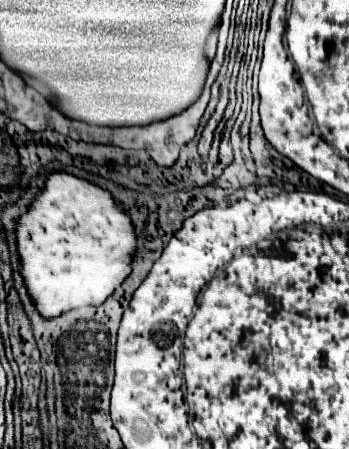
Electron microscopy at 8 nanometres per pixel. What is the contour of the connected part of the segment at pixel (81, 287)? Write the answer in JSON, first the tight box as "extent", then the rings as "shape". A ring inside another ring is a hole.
{"extent":[16,173,136,317],"shape":[[[50,173],[48,175],[44,191],[36,197],[36,201],[30,207],[30,211],[18,219],[16,239],[18,239],[18,249],[20,249],[20,261],[22,261],[22,277],[26,279],[26,287],[30,291],[30,297],[34,299],[34,303],[36,303],[36,307],[38,307],[42,317],[56,317],[56,315],[62,315],[64,311],[68,311],[72,307],[104,303],[104,299],[108,295],[112,295],[112,291],[130,275],[130,257],[132,257],[132,251],[136,249],[136,235],[134,235],[132,221],[130,221],[128,215],[124,215],[120,203],[114,201],[108,191],[102,191],[100,187],[96,187],[96,185],[84,181],[84,179],[78,179],[74,175],[68,175],[68,173]]]}

